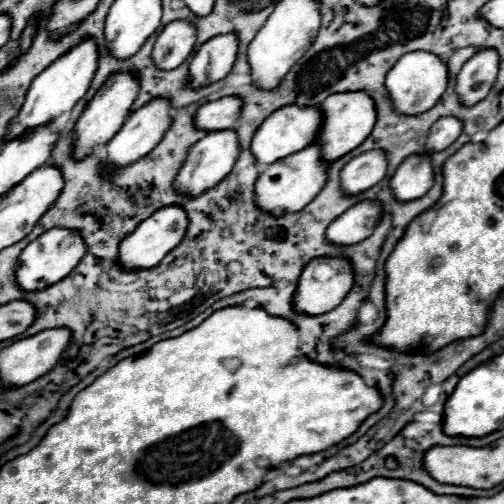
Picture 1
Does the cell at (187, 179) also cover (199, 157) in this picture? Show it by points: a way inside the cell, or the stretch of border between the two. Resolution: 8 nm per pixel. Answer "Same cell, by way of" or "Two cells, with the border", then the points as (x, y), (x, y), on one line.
Same cell, by way of (186, 175)

